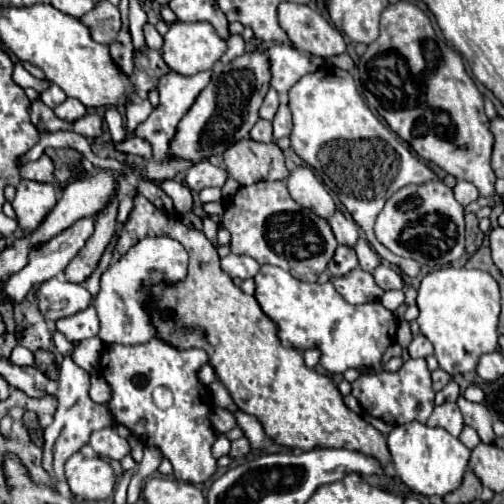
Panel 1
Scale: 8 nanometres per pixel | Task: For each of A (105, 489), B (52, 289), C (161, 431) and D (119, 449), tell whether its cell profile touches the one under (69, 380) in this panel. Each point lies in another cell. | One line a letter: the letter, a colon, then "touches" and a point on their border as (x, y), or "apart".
A: touches (66, 461)
B: apart
C: touches (110, 412)
D: touches (97, 430)

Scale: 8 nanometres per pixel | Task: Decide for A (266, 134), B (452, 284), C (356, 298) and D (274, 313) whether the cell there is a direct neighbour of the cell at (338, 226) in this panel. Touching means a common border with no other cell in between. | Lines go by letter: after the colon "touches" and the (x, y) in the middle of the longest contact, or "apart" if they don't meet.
A: apart
B: apart
C: apart
D: apart

